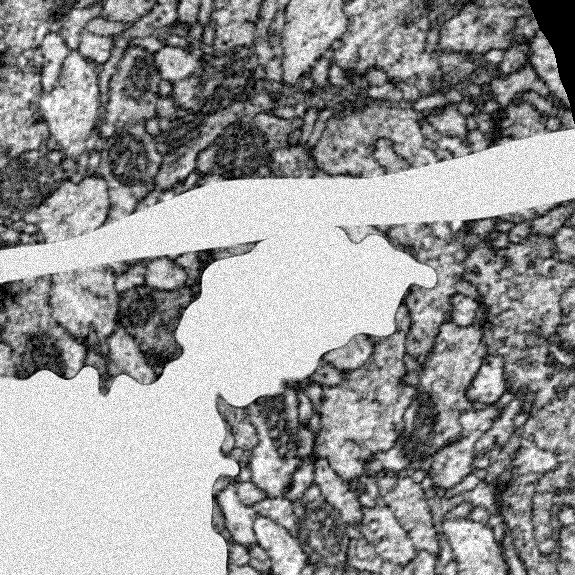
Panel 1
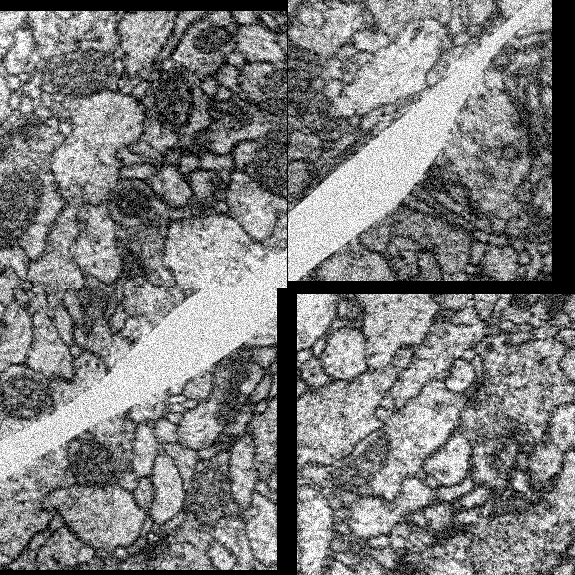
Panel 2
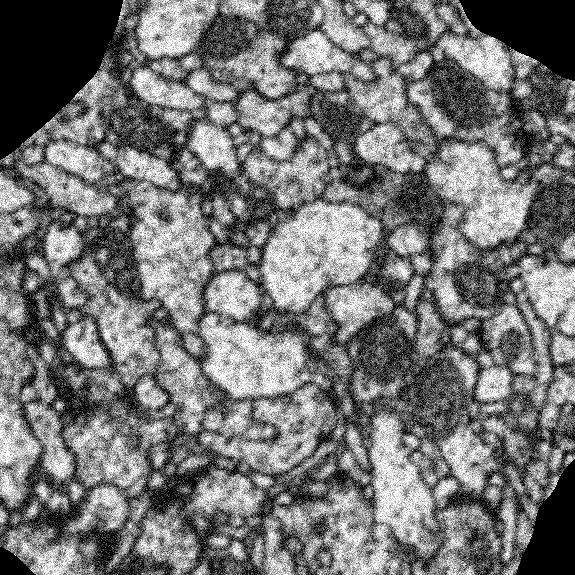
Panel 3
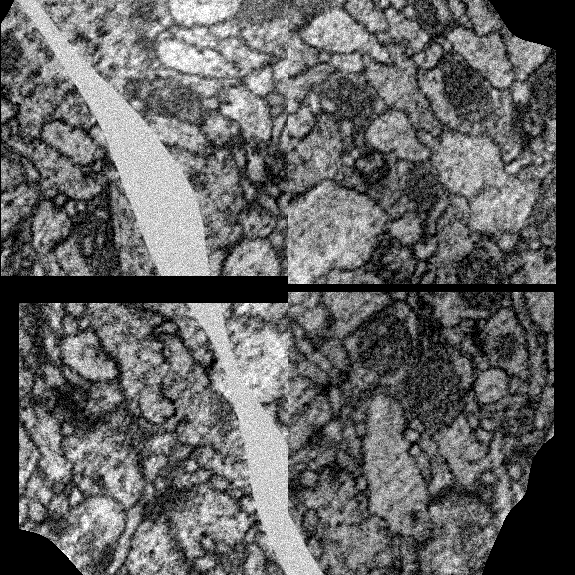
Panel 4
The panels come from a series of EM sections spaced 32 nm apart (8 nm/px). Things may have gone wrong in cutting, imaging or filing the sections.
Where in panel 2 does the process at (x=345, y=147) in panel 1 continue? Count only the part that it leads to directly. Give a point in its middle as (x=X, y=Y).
(x=399, y=234)

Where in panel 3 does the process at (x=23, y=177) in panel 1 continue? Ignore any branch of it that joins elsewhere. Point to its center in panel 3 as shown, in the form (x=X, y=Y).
(x=554, y=214)

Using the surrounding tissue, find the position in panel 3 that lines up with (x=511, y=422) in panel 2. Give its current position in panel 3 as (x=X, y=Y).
(x=89, y=416)

